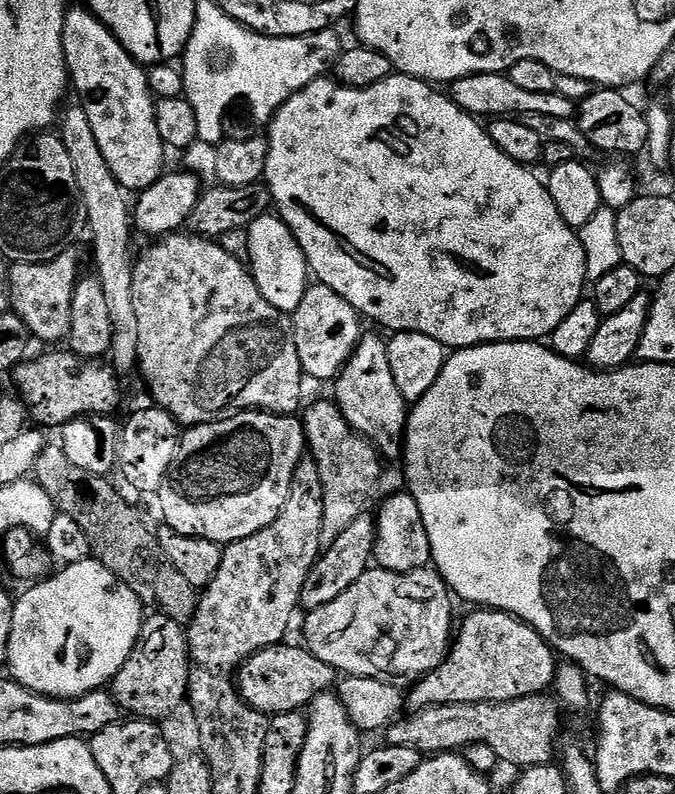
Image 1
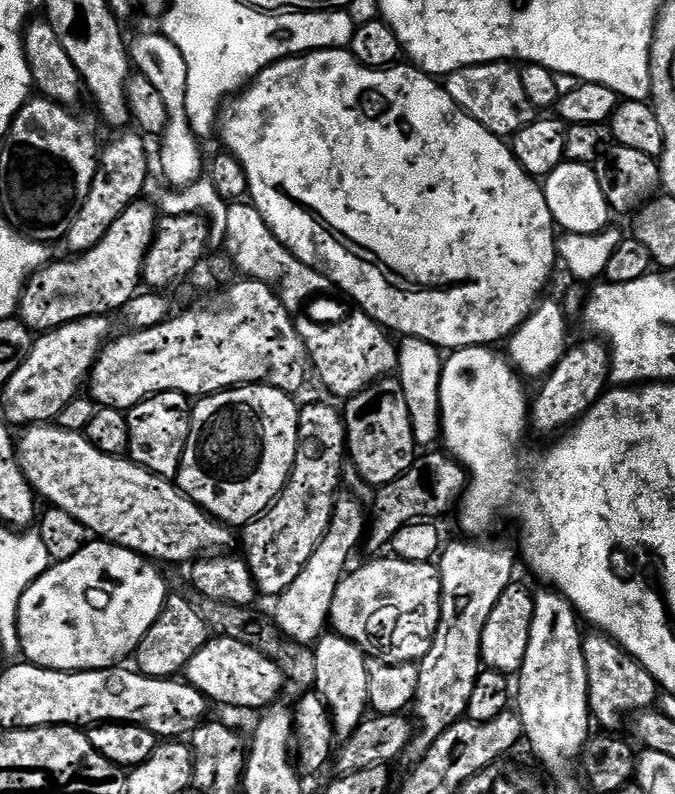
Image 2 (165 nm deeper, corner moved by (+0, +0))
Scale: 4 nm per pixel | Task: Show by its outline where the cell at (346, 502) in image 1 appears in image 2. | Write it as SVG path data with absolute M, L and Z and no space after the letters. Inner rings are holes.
M341 495L333 506L328 529L318 542L317 548L310 555L309 561L302 566L298 578L286 587L284 593L275 597L275 615L280 616L324 616L331 617L334 606L334 594L341 580L349 571L348 559L366 536L366 508L352 496Z

